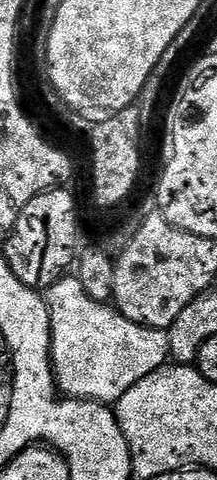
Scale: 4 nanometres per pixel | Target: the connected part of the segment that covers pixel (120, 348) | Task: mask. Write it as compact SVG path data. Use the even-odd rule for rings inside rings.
M66 275L46 288L47 311L51 325L51 366L56 388L66 397L89 399L113 405L137 381L167 365L170 360L168 335L164 328L141 326L129 321L114 306L93 301L81 285L78 276Z

